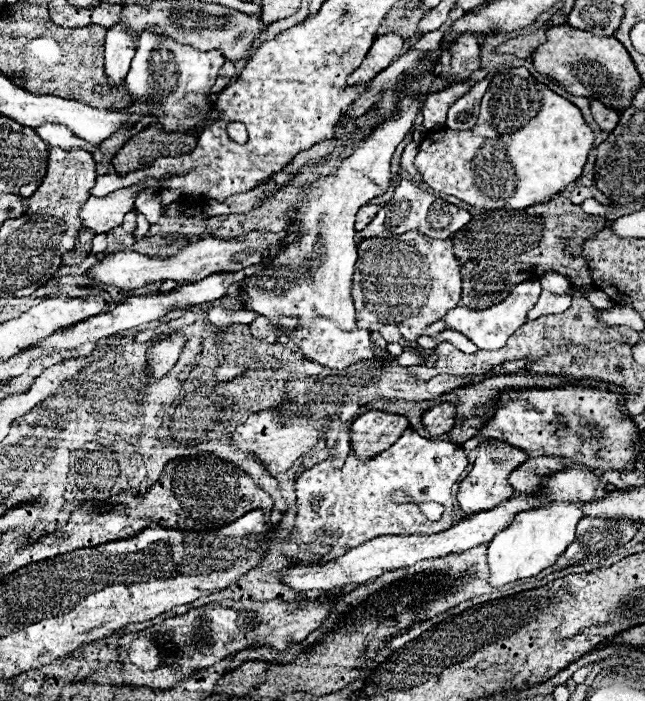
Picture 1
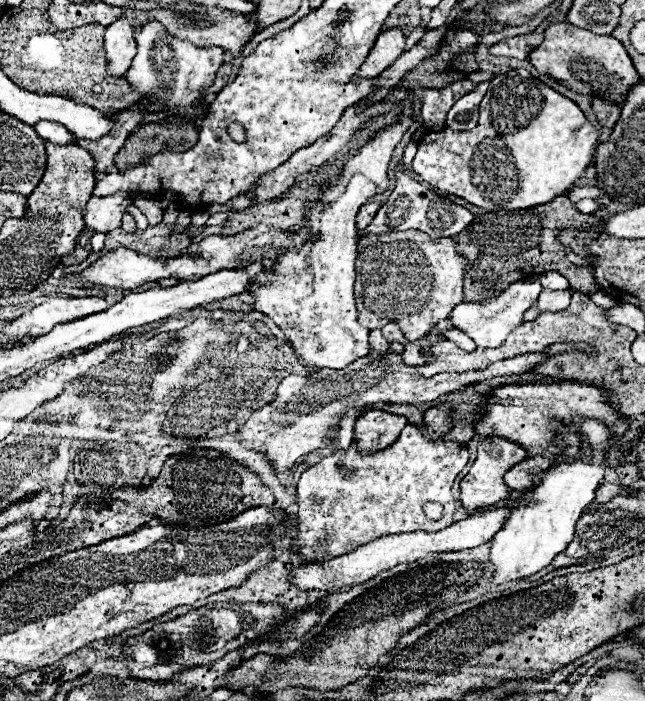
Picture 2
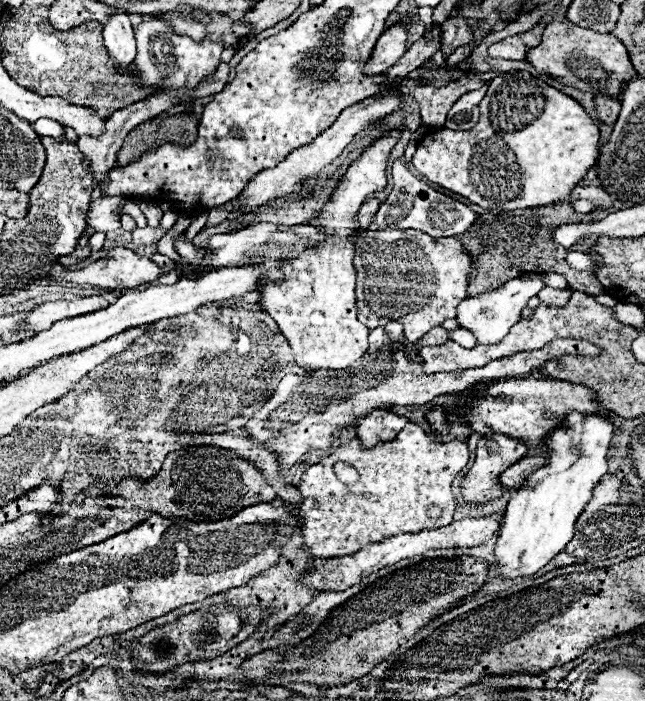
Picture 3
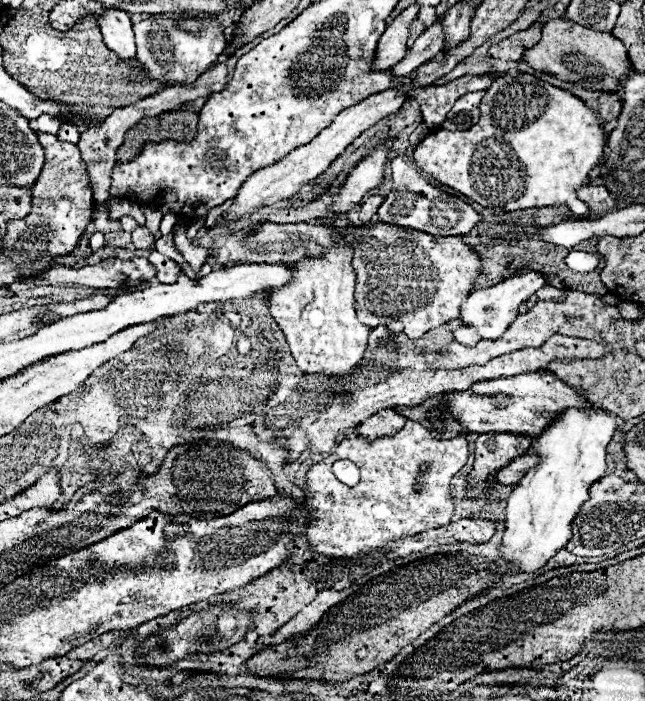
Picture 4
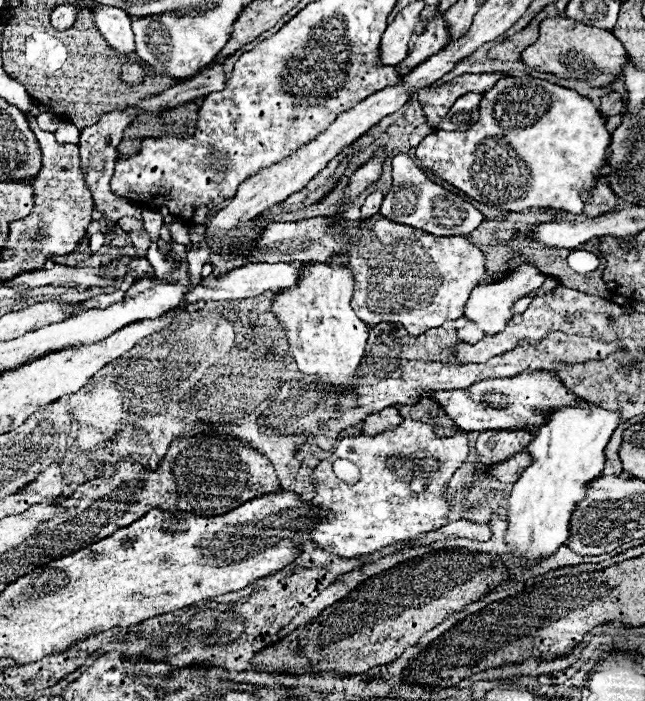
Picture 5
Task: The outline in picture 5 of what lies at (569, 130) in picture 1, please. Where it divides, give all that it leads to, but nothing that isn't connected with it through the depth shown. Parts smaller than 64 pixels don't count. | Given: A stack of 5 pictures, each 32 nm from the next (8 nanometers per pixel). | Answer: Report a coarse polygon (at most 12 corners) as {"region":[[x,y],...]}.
{"region":[[500,78],[426,174],[504,212],[564,208],[606,164],[588,98]]}

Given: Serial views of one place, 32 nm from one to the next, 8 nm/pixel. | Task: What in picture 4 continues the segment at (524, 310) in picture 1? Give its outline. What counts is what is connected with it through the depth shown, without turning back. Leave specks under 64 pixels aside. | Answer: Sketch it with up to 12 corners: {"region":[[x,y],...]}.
{"region":[[536,270],[472,292],[460,320],[496,340],[544,286]]}

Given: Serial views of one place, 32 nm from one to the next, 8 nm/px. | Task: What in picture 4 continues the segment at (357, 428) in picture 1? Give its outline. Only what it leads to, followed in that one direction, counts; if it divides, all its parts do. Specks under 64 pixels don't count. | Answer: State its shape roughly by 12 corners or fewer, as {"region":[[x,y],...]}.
{"region":[[386,408],[360,422],[366,440],[394,436],[406,418]]}

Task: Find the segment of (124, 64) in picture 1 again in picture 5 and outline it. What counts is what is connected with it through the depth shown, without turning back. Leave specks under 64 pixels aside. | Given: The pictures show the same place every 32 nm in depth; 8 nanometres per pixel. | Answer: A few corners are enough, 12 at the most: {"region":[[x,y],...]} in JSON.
{"region":[[98,6],[92,18],[110,48],[134,52],[132,20],[124,10]]}

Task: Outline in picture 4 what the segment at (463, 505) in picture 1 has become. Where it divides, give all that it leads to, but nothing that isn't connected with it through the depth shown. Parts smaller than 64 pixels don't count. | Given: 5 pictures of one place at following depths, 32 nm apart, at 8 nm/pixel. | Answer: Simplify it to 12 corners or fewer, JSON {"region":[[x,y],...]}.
{"region":[[488,432],[476,440],[466,498],[492,494],[494,472],[526,454],[530,438]]}

